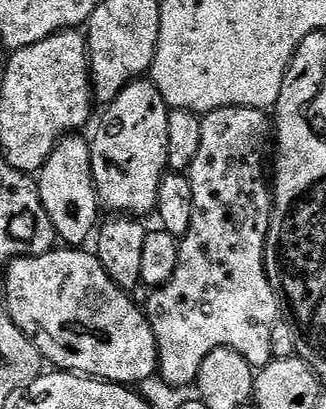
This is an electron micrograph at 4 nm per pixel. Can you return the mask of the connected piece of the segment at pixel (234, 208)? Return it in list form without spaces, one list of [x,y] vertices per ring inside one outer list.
[[[231,106],[230,108],[218,108],[214,112],[210,112],[209,114],[203,115],[201,117],[200,123],[202,124],[202,145],[198,148],[198,156],[193,160],[192,166],[186,171],[188,179],[190,180],[190,184],[194,188],[194,216],[192,217],[192,223],[190,224],[190,228],[184,234],[183,238],[180,239],[180,255],[178,256],[178,268],[174,270],[174,276],[170,278],[170,280],[165,284],[165,286],[155,287],[151,291],[152,294],[148,298],[148,306],[146,305],[146,313],[148,315],[148,323],[150,324],[150,328],[154,332],[154,340],[156,341],[156,347],[158,348],[158,356],[160,357],[160,364],[158,367],[158,378],[161,378],[162,381],[165,382],[168,386],[188,386],[191,387],[193,383],[195,383],[196,377],[198,376],[198,368],[202,368],[202,360],[206,360],[206,356],[210,356],[210,352],[214,352],[218,348],[226,348],[230,347],[234,352],[238,352],[244,359],[247,360],[251,366],[254,368],[259,368],[262,366],[269,366],[269,364],[274,361],[272,356],[272,345],[270,344],[270,339],[274,336],[274,324],[278,324],[282,321],[282,314],[280,314],[280,302],[282,306],[282,298],[278,293],[277,287],[274,285],[273,279],[272,282],[268,279],[268,270],[264,265],[266,265],[266,259],[264,256],[264,249],[266,248],[266,240],[268,239],[268,229],[270,228],[270,224],[272,223],[272,204],[274,201],[274,190],[270,185],[270,166],[268,166],[264,161],[269,161],[270,158],[270,150],[268,154],[268,141],[273,141],[274,138],[274,122],[268,119],[269,115],[265,113],[263,110],[259,110],[258,108],[246,108],[245,106]]]

